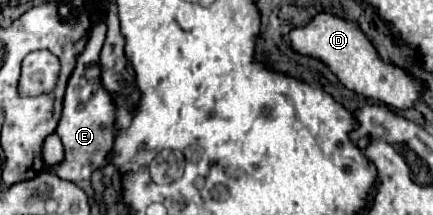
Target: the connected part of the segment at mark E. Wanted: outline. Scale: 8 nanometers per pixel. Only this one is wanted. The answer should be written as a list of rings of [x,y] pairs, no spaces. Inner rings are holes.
[[[100,20],[90,30],[90,40],[88,40],[84,52],[80,54],[80,60],[68,80],[68,88],[66,88],[66,96],[64,96],[62,118],[58,122],[58,136],[64,144],[66,158],[62,164],[54,166],[52,170],[62,180],[68,180],[68,182],[90,180],[92,174],[96,170],[100,170],[104,166],[104,162],[108,160],[108,156],[112,154],[112,146],[114,146],[114,138],[116,138],[116,126],[114,126],[116,124],[116,104],[110,96],[110,92],[100,82],[100,74],[102,74],[100,50],[102,50],[104,36],[106,36],[106,26]],[[80,102],[86,104],[84,110],[76,108]]]

